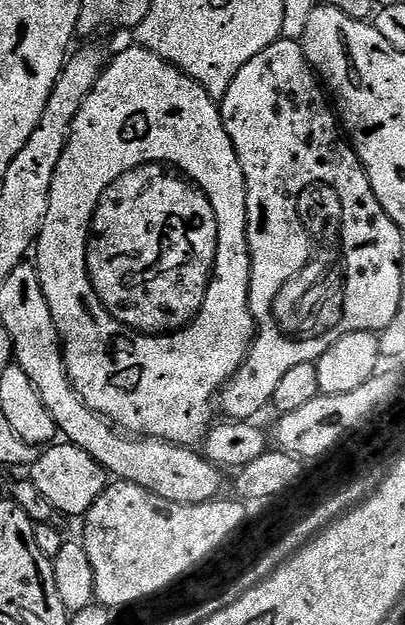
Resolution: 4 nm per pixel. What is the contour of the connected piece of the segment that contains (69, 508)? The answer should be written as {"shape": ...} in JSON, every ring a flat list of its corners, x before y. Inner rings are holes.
{"shape":[[68,442,48,445,31,465,31,479,35,489,65,518,84,517,107,487,107,473,101,464,95,462,91,454]]}

